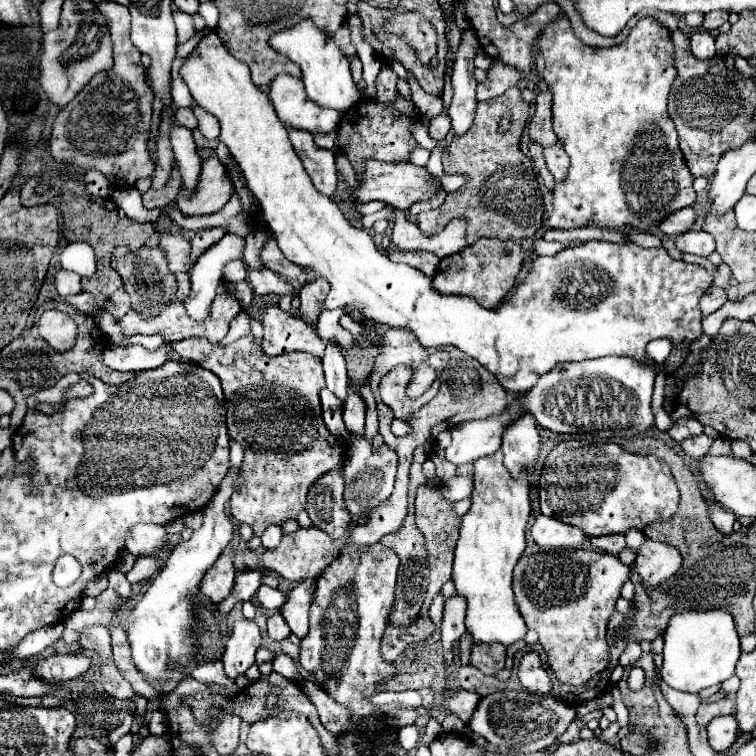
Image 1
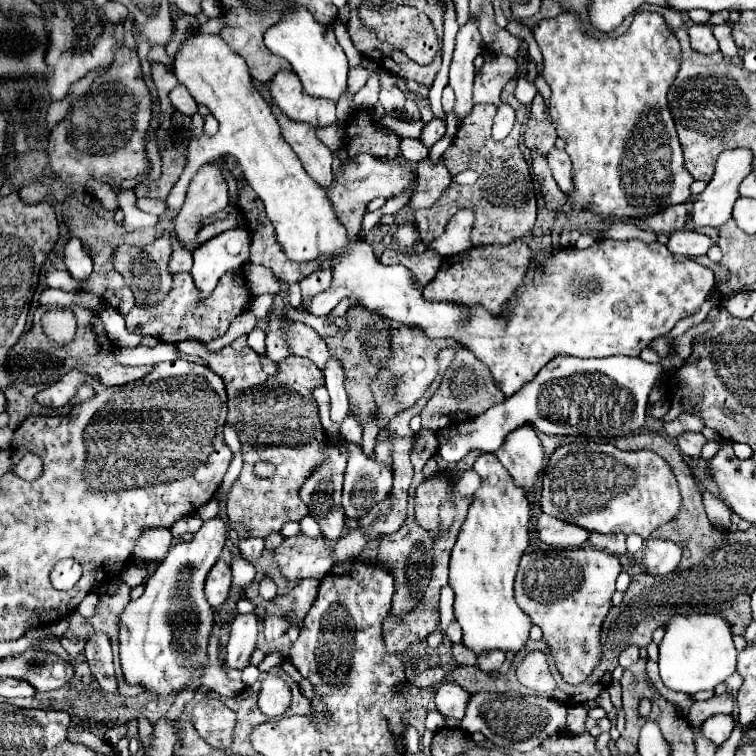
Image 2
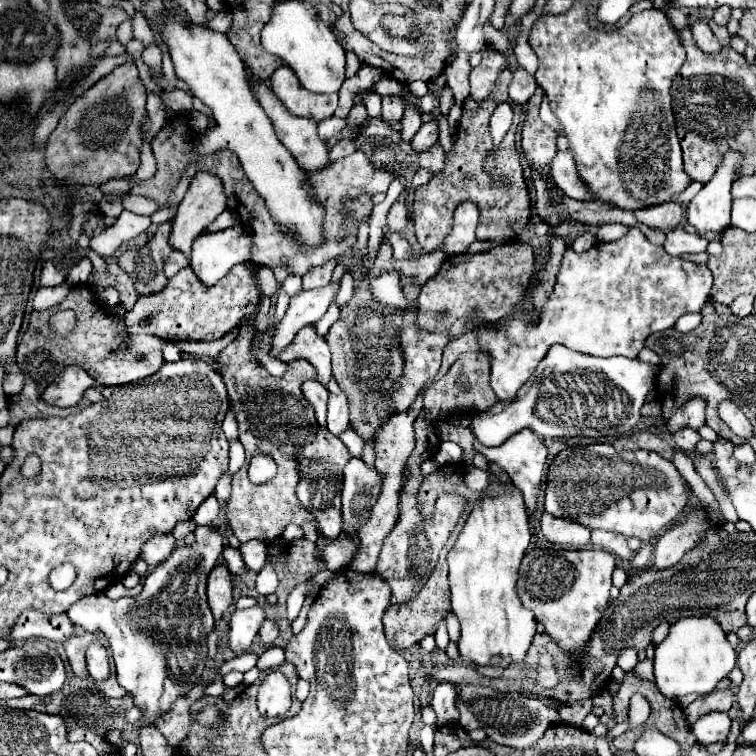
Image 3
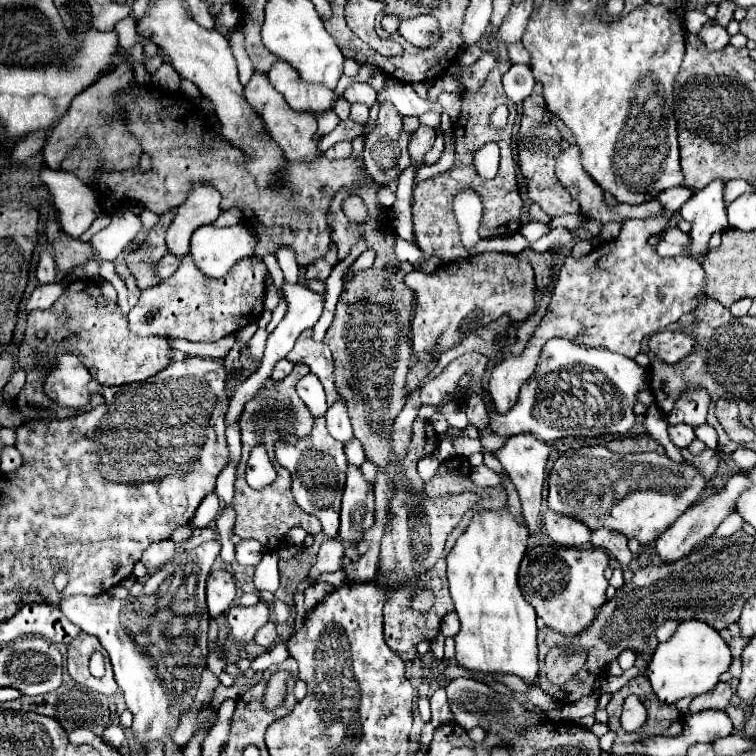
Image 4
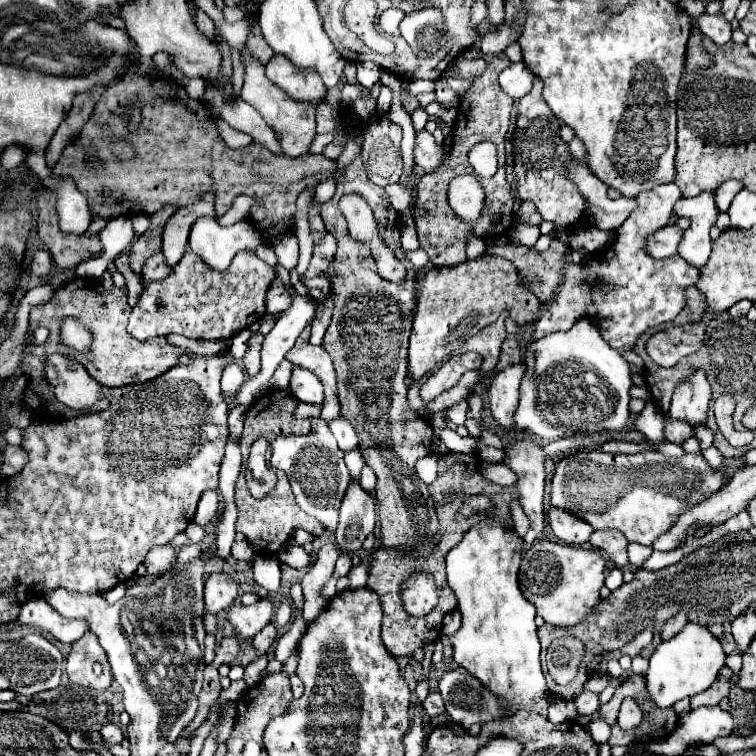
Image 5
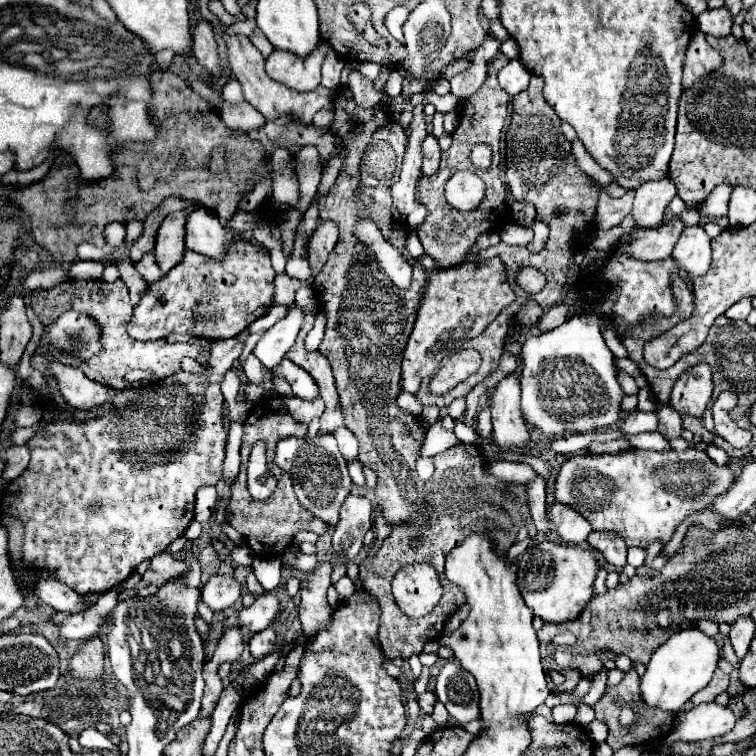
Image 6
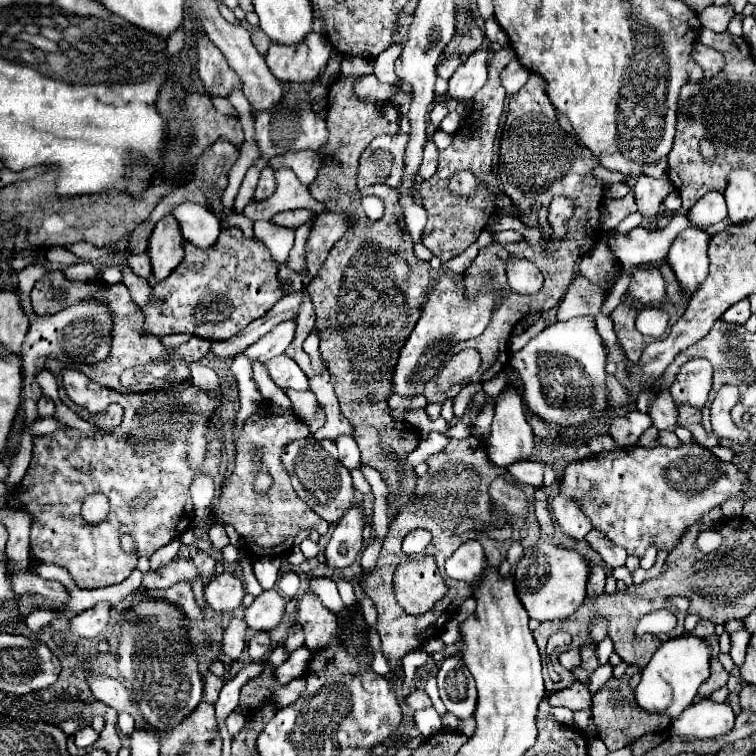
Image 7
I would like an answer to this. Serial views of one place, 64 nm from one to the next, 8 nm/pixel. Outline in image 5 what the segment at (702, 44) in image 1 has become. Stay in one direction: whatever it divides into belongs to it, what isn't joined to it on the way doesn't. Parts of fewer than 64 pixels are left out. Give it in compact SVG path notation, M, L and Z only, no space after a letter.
M702 14L698 16L698 26L700 26L700 32L708 38L712 38L716 44L726 44L732 36L732 28L730 24L724 20L722 14Z

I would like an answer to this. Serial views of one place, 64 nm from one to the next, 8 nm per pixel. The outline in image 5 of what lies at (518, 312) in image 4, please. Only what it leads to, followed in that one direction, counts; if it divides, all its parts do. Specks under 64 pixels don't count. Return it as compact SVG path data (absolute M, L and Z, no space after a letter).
M480 256L476 260L466 260L458 266L452 268L432 268L428 270L422 278L420 278L420 286L418 286L418 306L416 306L416 322L410 334L410 346L408 346L408 386L416 384L418 380L422 380L426 374L432 372L432 368L446 356L450 356L448 352L456 352L464 340L468 340L470 336L478 334L484 326L492 324L506 308L510 310L510 314L514 316L514 322L524 326L530 324L538 318L540 314L540 300L536 300L536 296L518 282L518 274L516 268L498 256Z

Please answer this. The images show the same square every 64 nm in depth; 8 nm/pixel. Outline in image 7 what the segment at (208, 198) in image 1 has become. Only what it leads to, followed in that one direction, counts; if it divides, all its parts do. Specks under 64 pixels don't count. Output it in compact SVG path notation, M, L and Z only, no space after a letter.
M164 216L148 242L148 256L152 264L152 278L150 284L156 286L164 278L172 274L172 270L180 264L184 258L184 248L182 248L182 232L180 226L176 224L174 216Z

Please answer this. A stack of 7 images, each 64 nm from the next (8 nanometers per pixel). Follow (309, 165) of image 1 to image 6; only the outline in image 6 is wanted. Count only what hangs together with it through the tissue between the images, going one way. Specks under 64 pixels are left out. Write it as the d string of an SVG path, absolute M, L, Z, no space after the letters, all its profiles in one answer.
M220 22L220 34L224 36L226 40L226 48L228 48L228 62L230 62L230 68L234 72L234 76L238 78L238 82L242 84L242 92L244 92L244 98L246 102L250 102L264 118L268 120L274 120L278 114L294 114L302 124L310 124L314 114L324 108L324 106L330 106L332 102L332 92L324 86L318 86L316 90L312 92L294 92L290 88L286 88L284 84L272 80L266 72L264 72L264 58L262 54L254 48L254 44L250 42L250 38L246 36L232 36L228 34L228 26Z

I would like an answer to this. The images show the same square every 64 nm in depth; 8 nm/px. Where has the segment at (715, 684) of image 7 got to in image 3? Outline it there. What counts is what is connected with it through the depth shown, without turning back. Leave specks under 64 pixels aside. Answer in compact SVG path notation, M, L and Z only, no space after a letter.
M726 688L726 690L712 690L704 698L694 700L684 710L684 714L686 714L688 724L694 724L706 712L728 712L732 708L732 704L734 704L734 692L730 688Z

